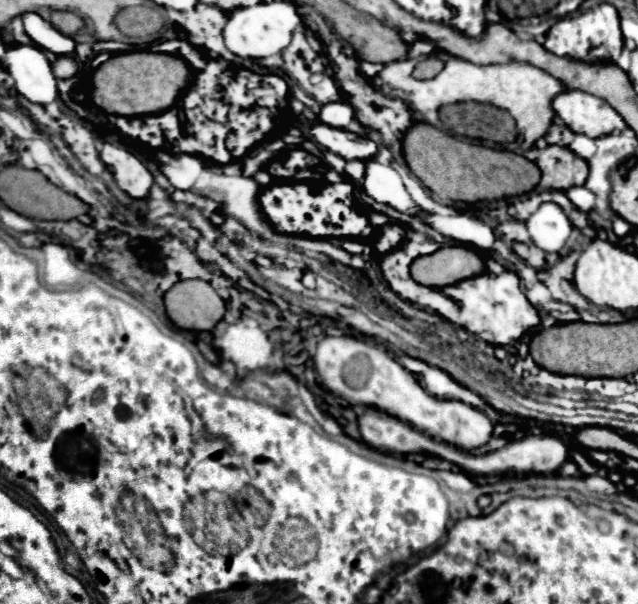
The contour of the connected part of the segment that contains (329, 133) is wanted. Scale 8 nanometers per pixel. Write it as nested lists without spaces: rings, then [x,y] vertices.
[[[324,123],[312,125],[308,129],[308,135],[324,149],[344,157],[344,159],[360,159],[368,161],[378,153],[378,145],[372,139],[358,137],[356,133],[350,133],[346,129],[336,129]]]

